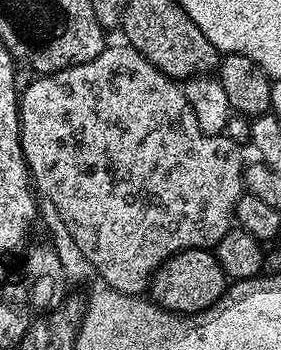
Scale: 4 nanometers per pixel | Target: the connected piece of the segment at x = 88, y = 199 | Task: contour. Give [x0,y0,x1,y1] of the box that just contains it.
[19,46,243,296]

